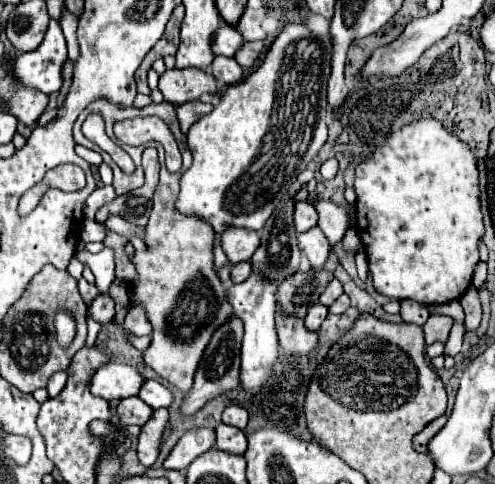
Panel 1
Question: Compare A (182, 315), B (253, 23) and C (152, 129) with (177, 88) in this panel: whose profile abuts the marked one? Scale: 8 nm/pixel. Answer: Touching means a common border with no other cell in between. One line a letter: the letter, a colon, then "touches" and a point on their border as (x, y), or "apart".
A: touches (170, 102)
B: apart
C: apart

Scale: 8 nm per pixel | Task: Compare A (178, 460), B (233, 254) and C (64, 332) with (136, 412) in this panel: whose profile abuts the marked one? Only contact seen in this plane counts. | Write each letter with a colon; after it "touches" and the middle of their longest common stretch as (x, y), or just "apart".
A: apart
B: apart
C: apart

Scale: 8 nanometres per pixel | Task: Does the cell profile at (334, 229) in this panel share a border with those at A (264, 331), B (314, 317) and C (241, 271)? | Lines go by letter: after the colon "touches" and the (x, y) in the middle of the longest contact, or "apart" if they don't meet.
A: apart
B: apart
C: apart

